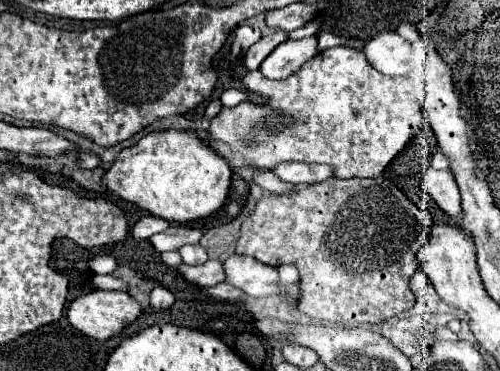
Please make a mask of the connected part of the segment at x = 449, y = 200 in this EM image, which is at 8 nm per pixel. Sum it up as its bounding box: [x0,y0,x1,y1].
[421,167,461,217]

